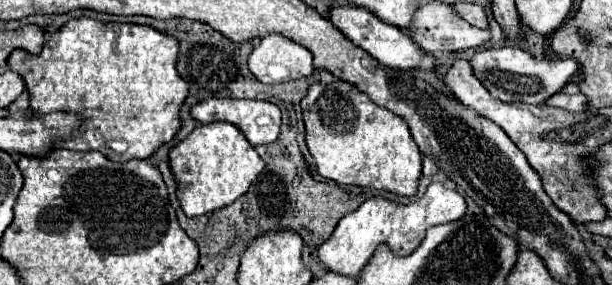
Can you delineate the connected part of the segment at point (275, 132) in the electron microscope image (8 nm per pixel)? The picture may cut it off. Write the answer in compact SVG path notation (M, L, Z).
M204 99L190 109L190 115L198 123L224 121L236 125L244 137L256 147L262 143L272 143L280 135L280 109L268 101L252 101L252 99Z

